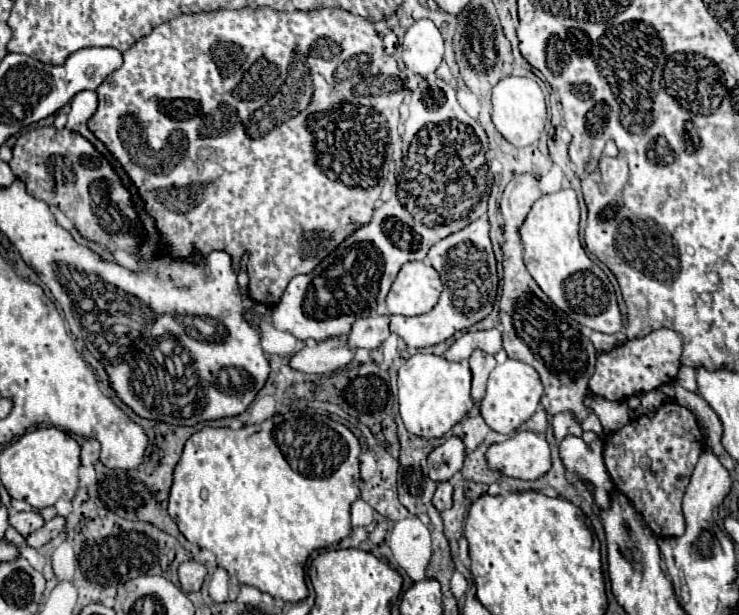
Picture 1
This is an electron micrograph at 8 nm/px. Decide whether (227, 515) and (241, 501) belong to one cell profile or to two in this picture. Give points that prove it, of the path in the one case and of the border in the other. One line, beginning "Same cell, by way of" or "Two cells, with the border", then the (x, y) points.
Same cell, by way of (235, 512)

